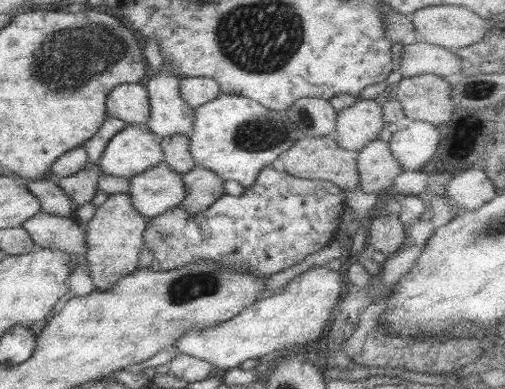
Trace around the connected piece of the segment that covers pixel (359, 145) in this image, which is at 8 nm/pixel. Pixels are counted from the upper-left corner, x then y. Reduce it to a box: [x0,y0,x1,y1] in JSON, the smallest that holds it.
[335,98,387,152]

